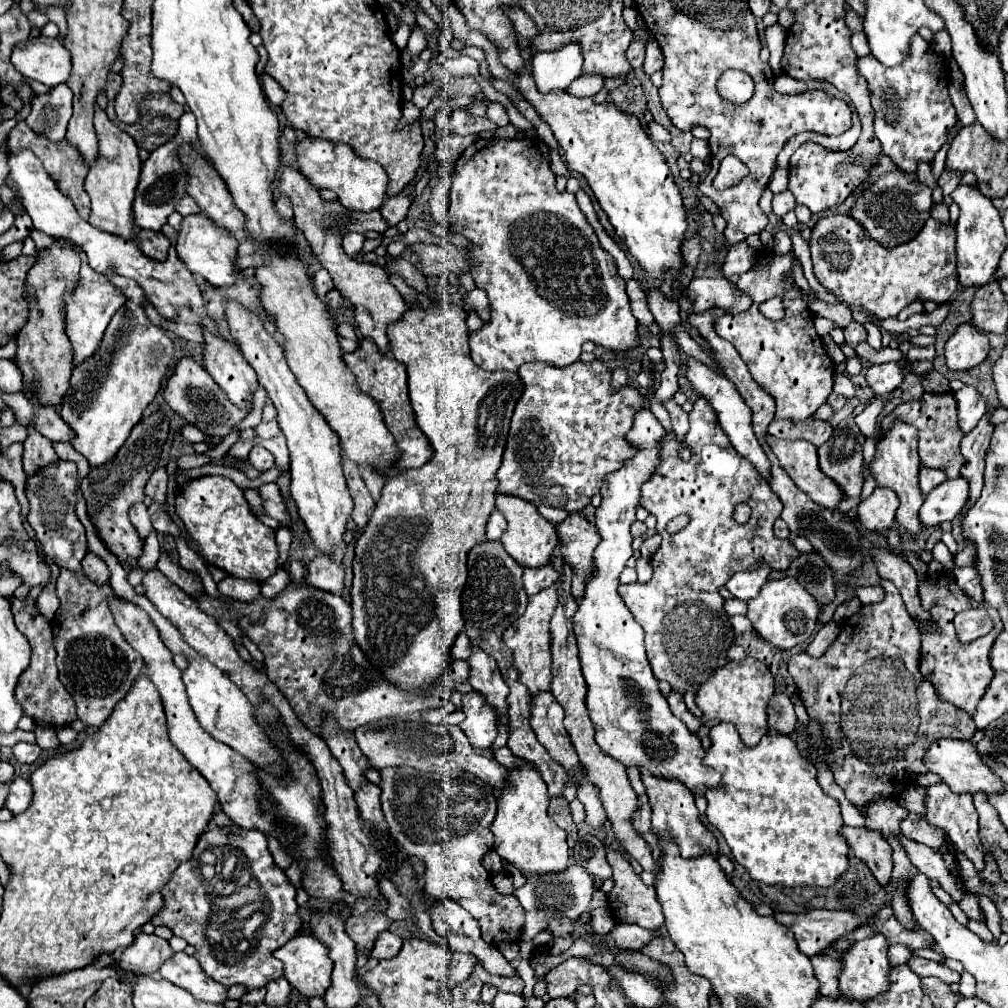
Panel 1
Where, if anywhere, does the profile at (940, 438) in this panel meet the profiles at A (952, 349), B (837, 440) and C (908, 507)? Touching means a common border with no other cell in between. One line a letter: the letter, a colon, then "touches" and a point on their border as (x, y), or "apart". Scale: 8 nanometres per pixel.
A: apart
B: apart
C: touches (916, 434)

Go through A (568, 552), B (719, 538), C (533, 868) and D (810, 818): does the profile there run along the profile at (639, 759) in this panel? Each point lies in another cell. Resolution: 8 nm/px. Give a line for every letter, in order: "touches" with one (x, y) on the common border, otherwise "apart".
A: touches (592, 560)
B: touches (643, 631)
C: apart
D: touches (713, 769)

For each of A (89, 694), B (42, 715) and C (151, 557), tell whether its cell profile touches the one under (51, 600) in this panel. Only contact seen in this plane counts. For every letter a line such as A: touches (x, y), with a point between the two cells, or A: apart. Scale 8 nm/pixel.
A: touches (57, 596)
B: touches (42, 615)
C: apart

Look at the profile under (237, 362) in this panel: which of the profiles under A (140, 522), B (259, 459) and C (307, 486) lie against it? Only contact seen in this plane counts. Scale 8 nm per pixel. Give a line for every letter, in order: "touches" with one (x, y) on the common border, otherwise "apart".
A: apart
B: apart
C: touches (249, 364)

